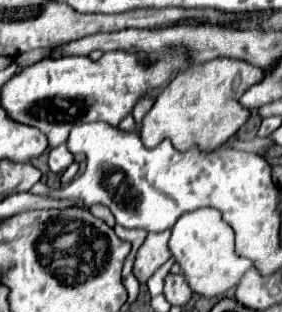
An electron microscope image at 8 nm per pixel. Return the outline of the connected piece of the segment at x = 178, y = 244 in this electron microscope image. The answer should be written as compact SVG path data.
M201 208L183 214L171 228L169 250L175 256L177 264L181 264L181 274L187 278L191 290L201 296L217 296L227 292L253 266L249 260L235 254L233 228L227 226L227 222L221 218L221 212L213 208Z

